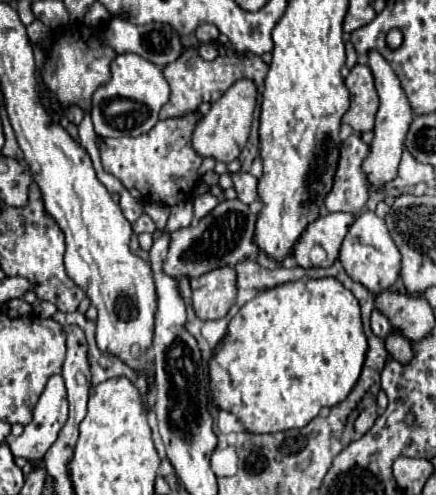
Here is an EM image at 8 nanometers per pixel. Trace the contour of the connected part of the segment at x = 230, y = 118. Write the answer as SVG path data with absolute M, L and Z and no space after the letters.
M240 79L216 103L212 103L212 109L200 119L192 137L192 145L196 153L202 157L214 157L216 161L222 161L222 163L234 161L244 149L248 139L250 119L254 113L254 99L256 99L254 83L248 79Z

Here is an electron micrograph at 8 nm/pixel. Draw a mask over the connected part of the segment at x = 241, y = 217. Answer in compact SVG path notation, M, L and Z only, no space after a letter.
M228 199L218 203L208 217L202 217L200 221L192 221L192 225L176 229L170 233L170 247L168 257L164 261L164 271L172 277L200 277L212 269L236 263L242 263L246 259L258 259L260 249L256 249L254 237L254 225L256 225L256 213L250 211L248 205L244 205L240 199Z

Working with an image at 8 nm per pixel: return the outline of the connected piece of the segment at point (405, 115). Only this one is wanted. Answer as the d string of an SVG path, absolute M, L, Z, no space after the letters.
M376 51L368 53L368 67L372 69L372 75L374 75L374 83L376 83L376 91L378 91L378 97L380 97L380 109L378 109L378 115L376 115L376 125L374 125L374 141L370 143L370 155L366 157L362 169L364 173L368 175L368 181L370 181L370 189L376 191L380 189L386 181L394 179L396 177L396 171L398 171L398 163L400 163L400 155L402 155L402 143L404 143L404 137L408 133L408 127L414 119L414 113L412 113L412 107L410 107L410 101L400 85L400 79L396 77L396 73L392 71L392 67L388 65L388 61L384 61L384 57Z

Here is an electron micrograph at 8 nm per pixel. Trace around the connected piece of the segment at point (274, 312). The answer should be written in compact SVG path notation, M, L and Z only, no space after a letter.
M334 277L298 279L262 291L230 319L228 333L208 359L212 401L234 413L248 433L278 433L308 425L322 407L344 401L356 385L368 343L362 331L356 297Z

